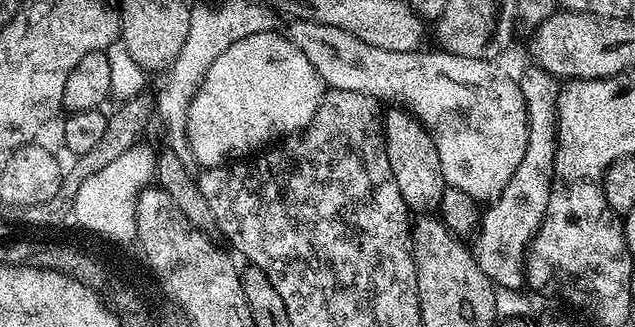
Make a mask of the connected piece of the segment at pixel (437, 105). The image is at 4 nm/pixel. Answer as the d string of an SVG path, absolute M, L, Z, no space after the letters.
M297 18L289 22L291 24L284 29L286 39L294 44L296 50L300 50L300 54L304 54L304 58L308 58L308 62L312 62L316 74L320 74L327 89L359 92L373 96L379 102L386 99L390 100L386 102L398 101L408 106L409 111L418 117L436 142L436 154L440 154L440 170L447 185L459 187L479 202L493 202L501 196L512 174L516 174L520 158L524 158L528 138L526 104L523 102L519 81L515 77L513 80L512 77L505 76L493 60L458 57L456 53L443 50L380 50L380 46L368 46L368 42L342 29Z

